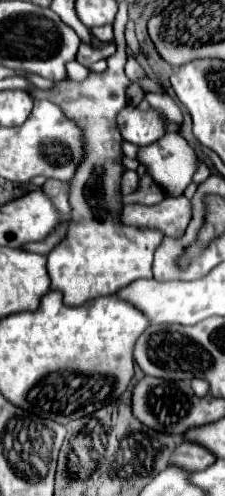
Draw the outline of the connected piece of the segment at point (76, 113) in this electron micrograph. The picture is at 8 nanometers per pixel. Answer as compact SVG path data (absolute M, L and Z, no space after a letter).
M121 39L117 41L117 53L107 59L107 69L103 73L89 73L83 81L73 81L67 77L57 81L51 89L29 89L33 99L47 99L59 105L63 115L83 129L83 159L77 165L75 175L65 181L65 185L69 185L71 203L67 235L47 257L51 289L59 289L67 305L79 305L95 297L113 295L135 279L149 279L155 241L133 235L163 235L159 229L121 223L121 175L127 169L121 163L123 137L117 125L117 115L123 107L127 107L127 87L131 85L131 79L123 71L125 63L125 39Z

